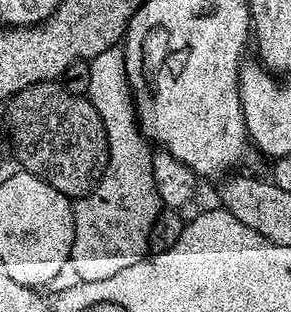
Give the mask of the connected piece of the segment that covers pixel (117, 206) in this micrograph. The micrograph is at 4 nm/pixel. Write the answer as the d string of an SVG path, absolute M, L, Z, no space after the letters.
M121 46L104 49L100 57L89 60L91 85L88 98L99 113L107 134L107 165L99 183L91 192L74 203L74 240L69 266L74 267L81 281L104 281L121 273L136 261L145 259L149 252L149 235L160 210L160 202L153 181L152 147L142 134L138 117L134 113L134 101L130 93L130 82L126 76L126 52Z

